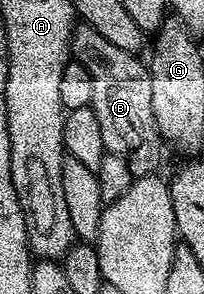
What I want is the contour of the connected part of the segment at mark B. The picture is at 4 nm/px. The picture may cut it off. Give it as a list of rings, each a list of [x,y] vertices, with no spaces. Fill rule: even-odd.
[[[83,23],[77,24],[72,31],[70,53],[75,60],[82,63],[82,67],[86,67],[86,71],[90,71],[90,77],[94,79],[94,99],[90,108],[98,115],[98,127],[102,127],[102,143],[105,150],[122,158],[130,167],[133,178],[155,174],[159,170],[156,168],[160,165],[162,134],[156,125],[156,116],[152,106],[152,74],[149,66],[145,62],[143,65],[137,54],[127,53],[114,47],[110,39],[102,39],[98,31],[94,31],[89,25]]]

